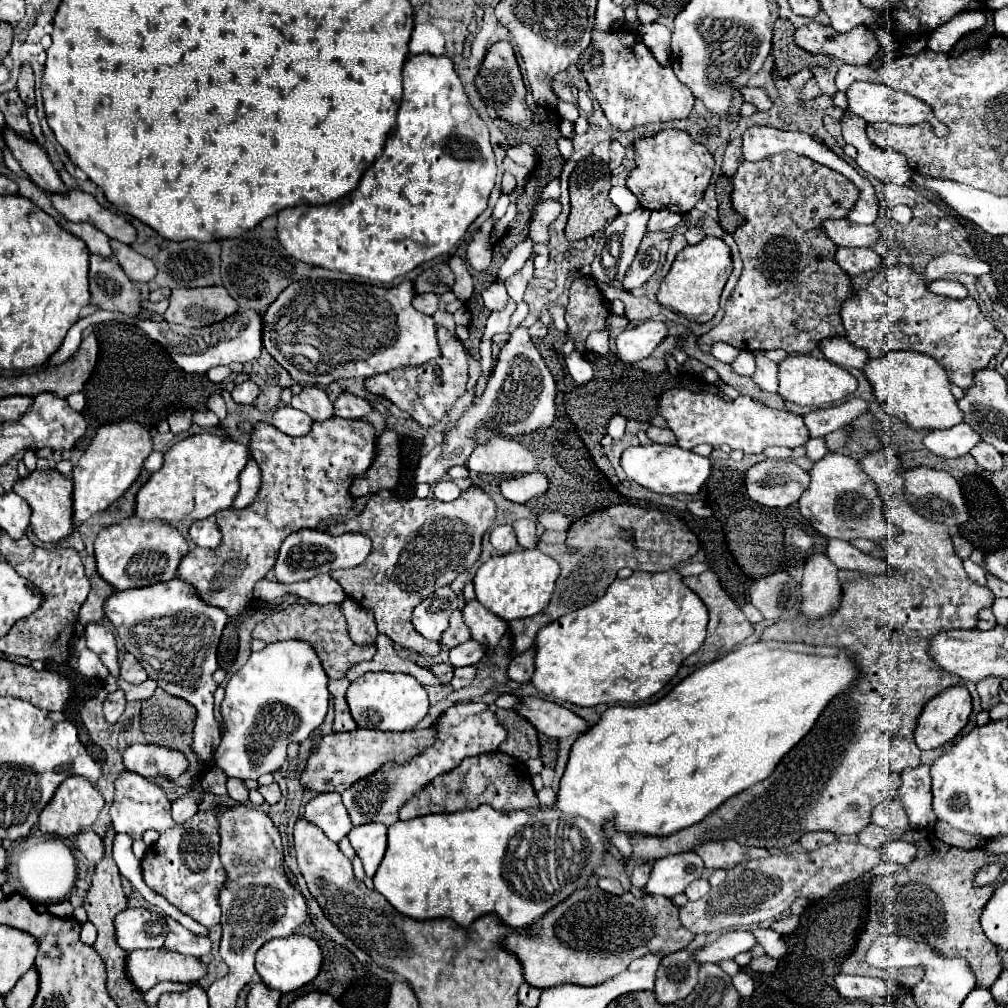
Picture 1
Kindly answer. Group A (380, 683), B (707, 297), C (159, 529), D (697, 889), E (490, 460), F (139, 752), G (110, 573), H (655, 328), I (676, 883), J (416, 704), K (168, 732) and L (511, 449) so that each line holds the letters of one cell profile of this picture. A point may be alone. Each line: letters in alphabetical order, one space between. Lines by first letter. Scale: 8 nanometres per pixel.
A J
B
C G
D
E L
F
H
I
K

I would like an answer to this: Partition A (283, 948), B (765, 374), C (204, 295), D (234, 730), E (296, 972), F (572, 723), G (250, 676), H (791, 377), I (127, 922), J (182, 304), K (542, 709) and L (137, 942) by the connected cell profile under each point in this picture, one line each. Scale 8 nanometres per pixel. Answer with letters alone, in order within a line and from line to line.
A E
B
C J
D G
F K
H
I L

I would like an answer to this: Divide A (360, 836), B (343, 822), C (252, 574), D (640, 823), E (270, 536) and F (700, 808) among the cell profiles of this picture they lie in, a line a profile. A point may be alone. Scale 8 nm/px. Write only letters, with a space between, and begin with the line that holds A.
A
B
C E
D F

